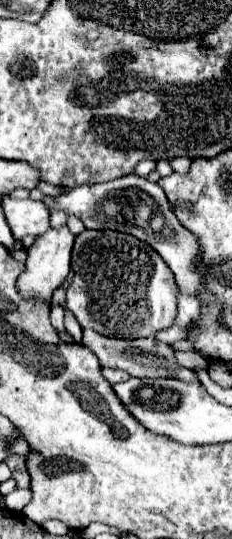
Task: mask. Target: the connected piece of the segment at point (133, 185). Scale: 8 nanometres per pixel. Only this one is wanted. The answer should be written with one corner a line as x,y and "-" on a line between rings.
128,174
124,178
116,178
104,184
84,184
84,186
76,186
72,190
68,190
66,194
58,196
58,208
64,212
72,212
76,214
86,228
92,230
118,230
118,232
126,232
136,236
138,240
150,244
162,258
164,262
170,266
170,270
176,276
178,286
188,292
194,294
198,300
208,300
210,306
216,306
210,298
210,294
204,290
200,276
194,272
194,262
196,262
196,254
198,254
198,242
196,236
190,234
172,214
172,208
166,200
164,190
146,180
140,178
136,174

